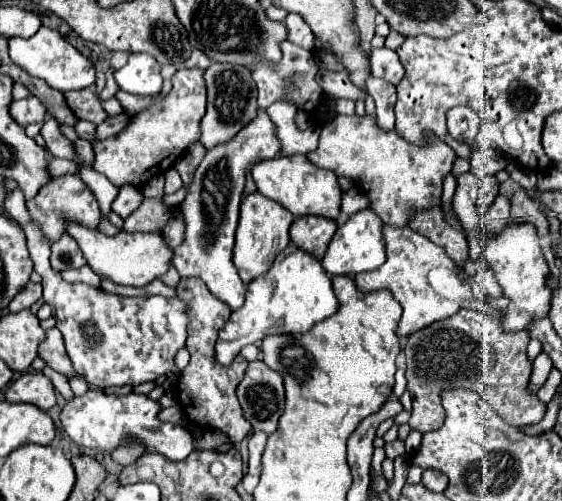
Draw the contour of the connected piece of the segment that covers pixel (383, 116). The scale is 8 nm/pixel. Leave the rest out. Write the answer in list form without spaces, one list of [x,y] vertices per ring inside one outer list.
[[[369,77],[365,81],[365,87],[367,87],[367,93],[375,99],[379,127],[383,127],[385,131],[393,129],[393,125],[395,125],[393,107],[395,107],[395,101],[397,101],[395,87],[391,83],[387,83],[387,81],[377,79],[377,77]]]

